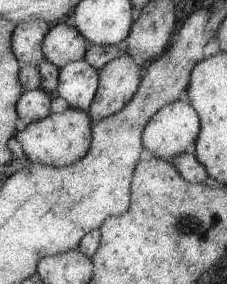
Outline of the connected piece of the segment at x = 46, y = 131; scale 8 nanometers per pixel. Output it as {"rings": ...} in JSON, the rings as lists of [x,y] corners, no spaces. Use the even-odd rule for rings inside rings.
{"rings":[[[67,108],[61,113],[51,113],[47,118],[29,123],[16,136],[30,162],[54,167],[66,167],[79,162],[85,156],[91,142],[91,120],[85,111]]]}

